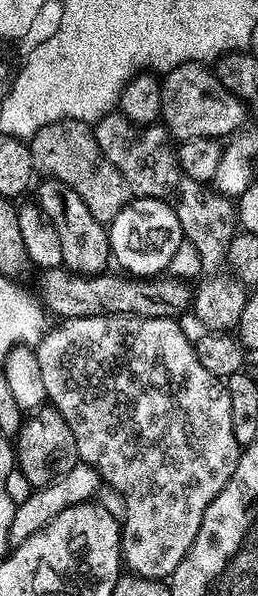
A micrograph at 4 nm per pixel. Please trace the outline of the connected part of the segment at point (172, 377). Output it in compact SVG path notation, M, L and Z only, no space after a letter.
M100 315L97 317L69 317L58 322L59 326L48 328L47 333L41 339L38 346L34 348L37 357L37 364L41 367L42 382L45 383L45 391L47 392L47 401L50 408L56 409L61 415L61 419L65 419L65 423L69 423L69 431L73 431L73 439L77 443L77 451L82 464L93 467L98 471L100 478L110 488L117 490L125 499L125 519L121 523L121 561L124 566L127 565L132 574L136 577L149 577L152 579L170 578L171 572L177 567L177 563L181 563L181 559L185 559L185 555L189 551L189 547L193 547L193 539L197 539L197 531L201 527L201 519L205 515L205 511L209 507L209 503L213 503L213 499L217 499L217 495L225 487L225 483L229 483L229 479L233 475L233 471L239 462L241 447L235 439L233 439L233 418L231 418L231 408L229 408L229 395L227 394L227 386L222 380L213 375L209 375L209 371L205 371L205 367L201 367L201 359L197 359L197 351L193 344L192 338L187 338L187 333L178 325L175 317L136 317L134 315Z

